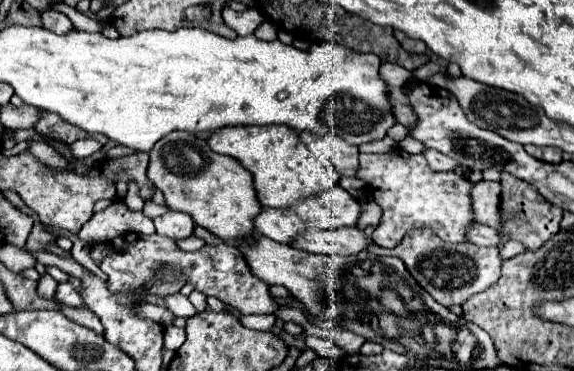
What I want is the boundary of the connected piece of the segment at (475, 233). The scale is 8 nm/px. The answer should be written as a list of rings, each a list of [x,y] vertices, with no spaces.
[[[478,221],[472,223],[472,227],[468,227],[468,241],[474,243],[474,245],[492,245],[496,247],[500,243],[500,237],[498,237],[498,231],[488,227],[488,225],[480,225]]]

